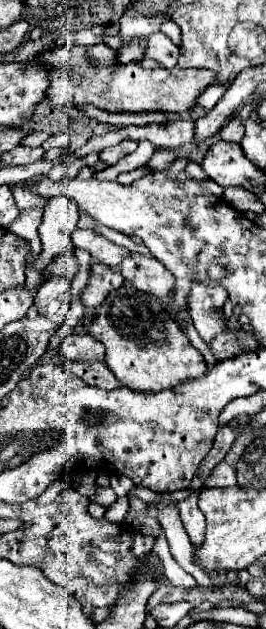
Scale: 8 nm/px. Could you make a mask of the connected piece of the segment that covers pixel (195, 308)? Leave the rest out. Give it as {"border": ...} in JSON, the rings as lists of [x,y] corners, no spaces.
{"border":[[[193,284],[193,292],[189,296],[189,314],[191,314],[193,326],[197,328],[205,344],[211,344],[211,340],[217,334],[227,330],[225,320],[221,316],[225,300],[227,296],[221,286]]]}

